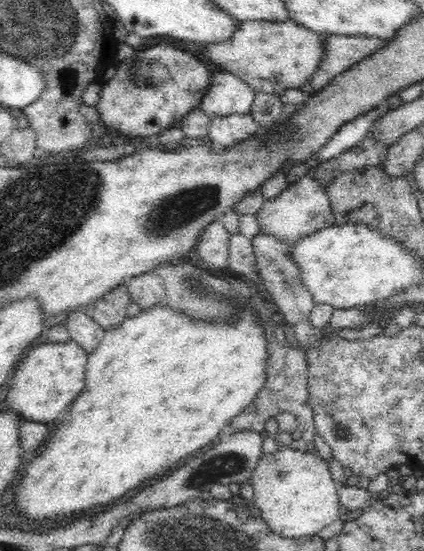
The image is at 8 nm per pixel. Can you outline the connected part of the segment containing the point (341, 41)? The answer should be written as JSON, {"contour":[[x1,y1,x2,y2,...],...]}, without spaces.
{"contour":[[321,35,324,54,318,68,311,76,310,84,321,91,338,73,382,48,388,40,369,36]]}

